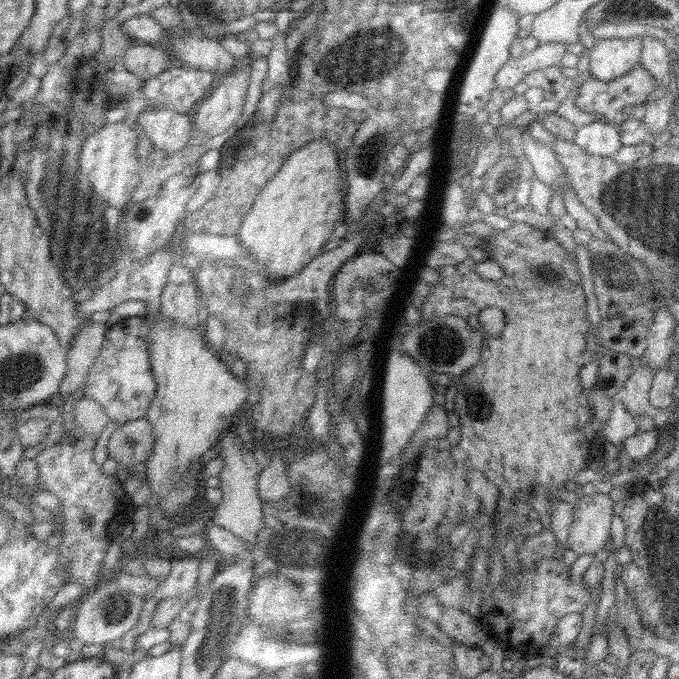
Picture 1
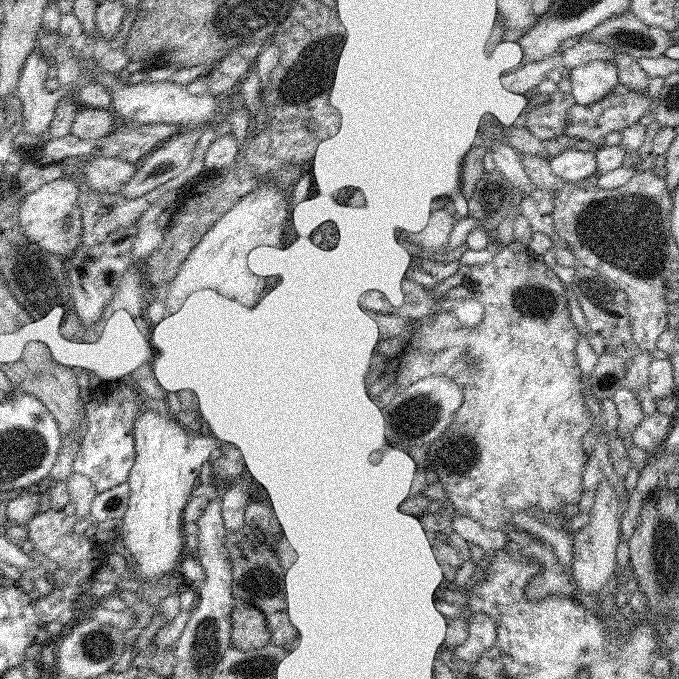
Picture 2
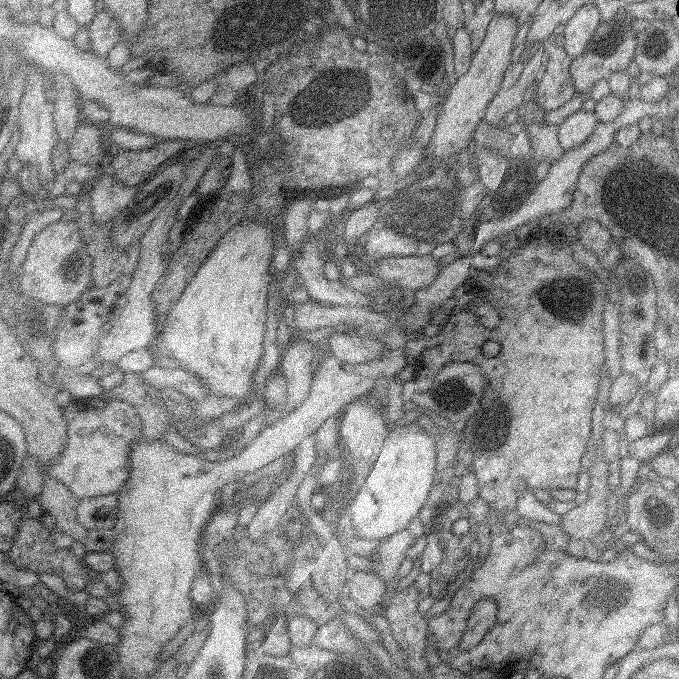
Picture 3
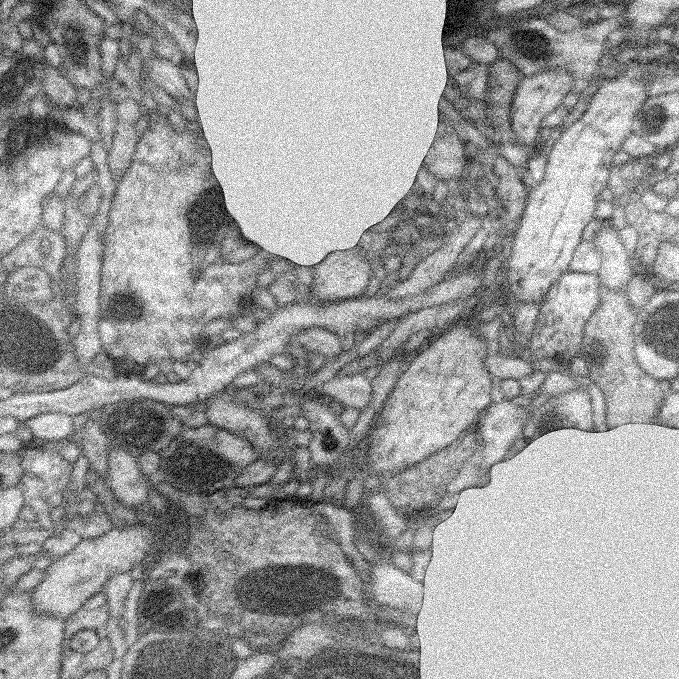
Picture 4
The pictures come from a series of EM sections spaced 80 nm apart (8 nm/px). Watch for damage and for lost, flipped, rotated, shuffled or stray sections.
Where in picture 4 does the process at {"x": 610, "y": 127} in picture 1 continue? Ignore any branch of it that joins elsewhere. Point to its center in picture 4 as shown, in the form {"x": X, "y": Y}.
{"x": 55, "y": 426}

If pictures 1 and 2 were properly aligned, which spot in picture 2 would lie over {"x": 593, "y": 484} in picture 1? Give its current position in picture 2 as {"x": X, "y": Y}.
{"x": 604, "y": 504}

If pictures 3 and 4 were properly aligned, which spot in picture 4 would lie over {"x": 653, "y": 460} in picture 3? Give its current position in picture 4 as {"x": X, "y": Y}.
{"x": 68, "y": 96}

